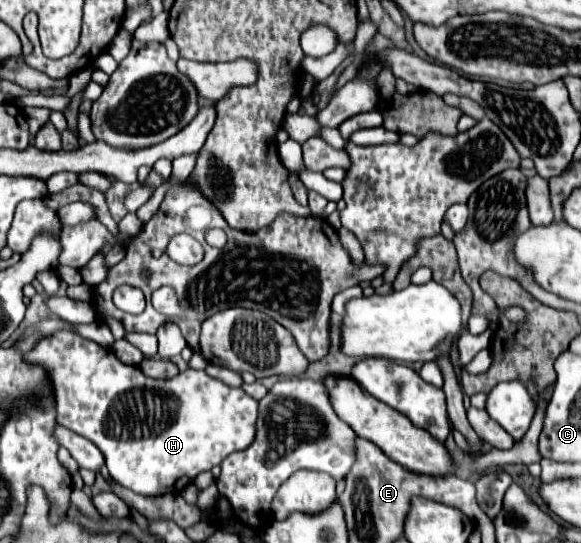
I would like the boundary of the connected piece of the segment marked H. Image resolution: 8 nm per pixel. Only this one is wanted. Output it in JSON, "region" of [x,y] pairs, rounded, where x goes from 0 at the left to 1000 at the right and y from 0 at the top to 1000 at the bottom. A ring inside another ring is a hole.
{"region":[[[93,611],[72,622],[62,641],[48,648],[48,663],[76,670],[90,692],[100,777],[162,814],[182,843],[189,877],[207,895],[224,899],[234,910],[310,910],[344,869],[365,866],[389,840],[427,825],[437,810],[444,740],[417,715],[399,715],[372,696],[361,696],[351,681],[324,678],[293,700],[269,700],[248,692],[248,685],[234,674],[210,670],[189,641],[124,611]]]}

